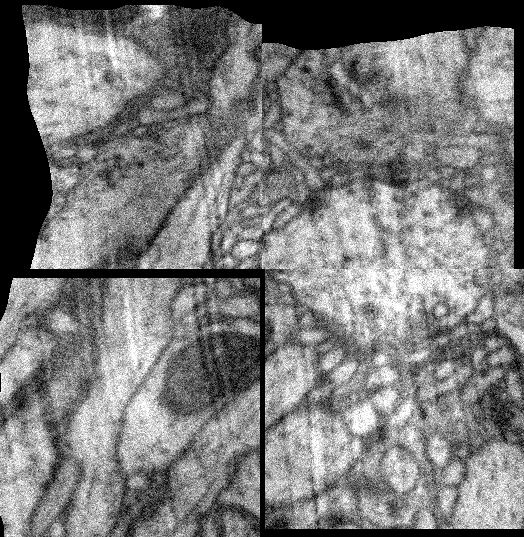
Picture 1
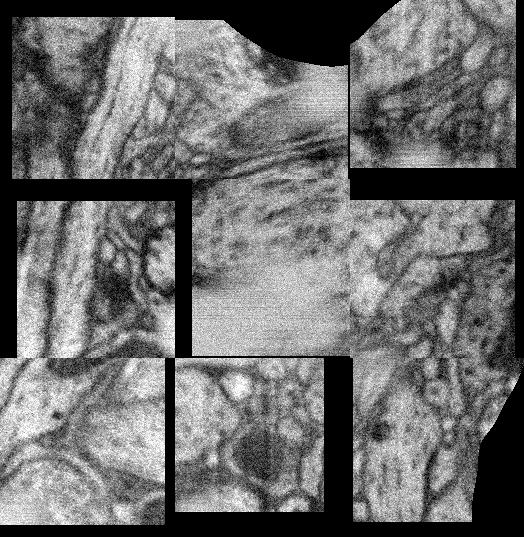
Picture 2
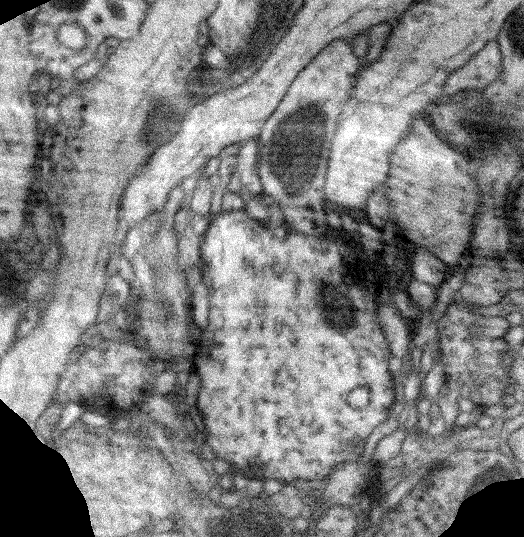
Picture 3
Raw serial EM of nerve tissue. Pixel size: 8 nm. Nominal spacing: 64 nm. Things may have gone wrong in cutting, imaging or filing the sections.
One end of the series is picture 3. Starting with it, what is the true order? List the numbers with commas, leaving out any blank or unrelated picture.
3, 1, 2

